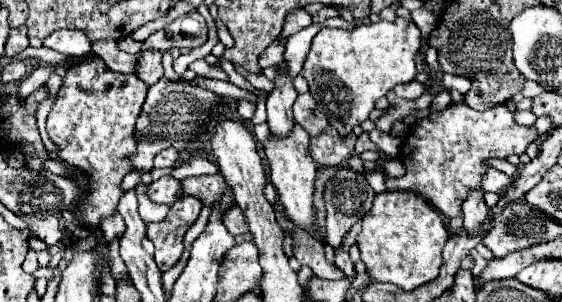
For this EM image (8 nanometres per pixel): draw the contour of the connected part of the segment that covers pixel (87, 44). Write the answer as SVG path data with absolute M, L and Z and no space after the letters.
M55 31L53 35L49 35L45 41L43 41L45 47L49 49L55 49L67 57L73 57L73 59L81 59L81 57L87 57L89 53L93 53L91 49L91 39L85 39L83 31Z

